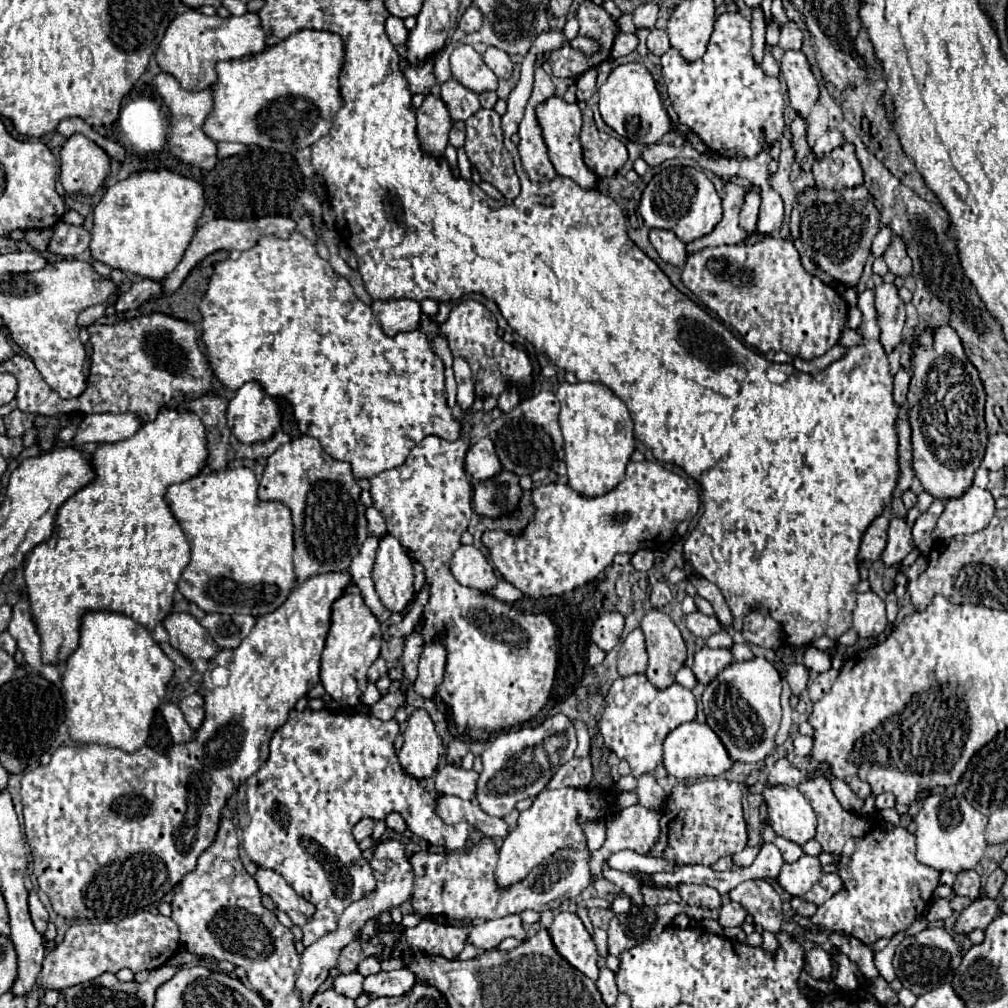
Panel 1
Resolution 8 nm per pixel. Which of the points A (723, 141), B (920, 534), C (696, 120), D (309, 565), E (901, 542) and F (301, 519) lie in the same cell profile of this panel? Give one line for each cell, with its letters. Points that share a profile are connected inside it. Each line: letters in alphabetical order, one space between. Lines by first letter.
A C
B
D F
E

